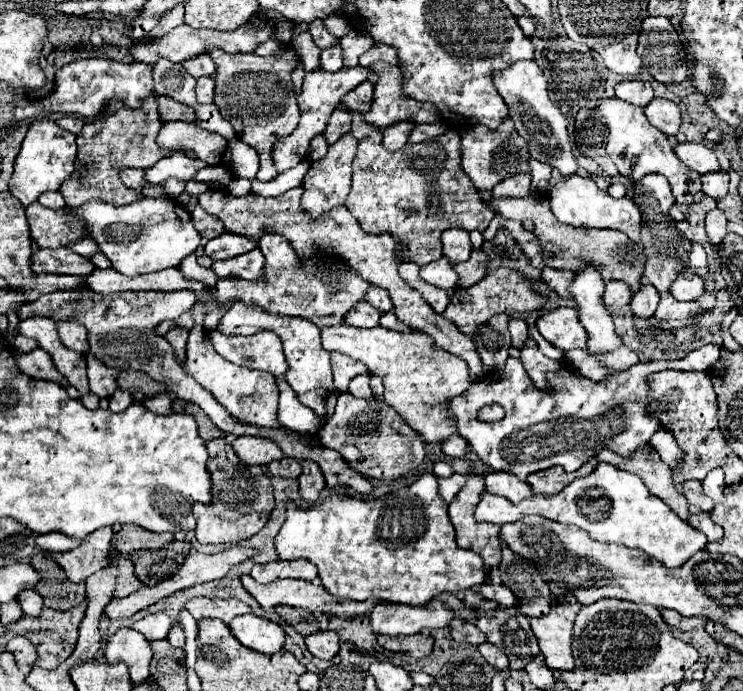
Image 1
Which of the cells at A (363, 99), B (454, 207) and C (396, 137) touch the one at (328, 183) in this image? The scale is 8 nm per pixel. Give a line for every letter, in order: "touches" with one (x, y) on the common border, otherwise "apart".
A: apart
B: touches (351, 165)
C: apart

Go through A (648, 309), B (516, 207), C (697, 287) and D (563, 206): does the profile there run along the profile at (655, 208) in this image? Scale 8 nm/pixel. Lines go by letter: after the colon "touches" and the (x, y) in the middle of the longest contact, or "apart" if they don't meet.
A: touches (658, 300)
B: touches (645, 257)
C: touches (672, 282)
D: touches (641, 217)

